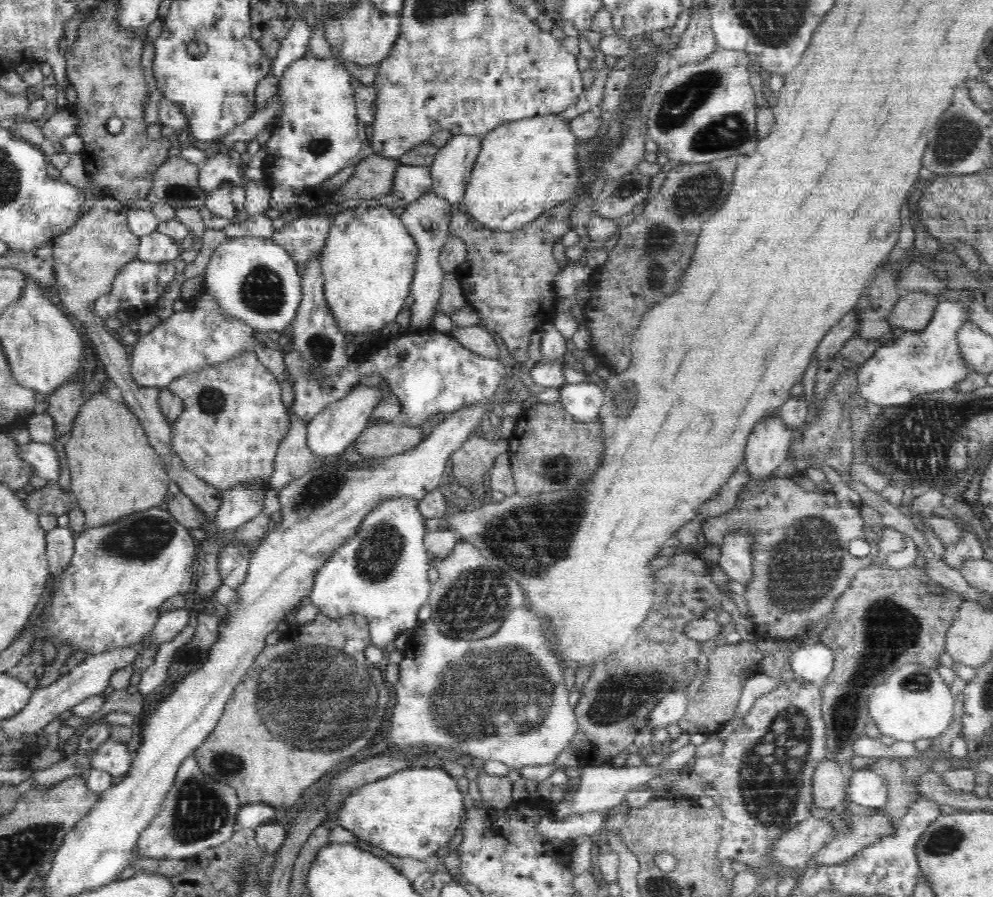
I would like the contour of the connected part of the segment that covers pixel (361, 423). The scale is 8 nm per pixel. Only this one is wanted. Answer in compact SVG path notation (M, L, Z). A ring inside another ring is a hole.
M360 386L356 390L350 389L338 401L326 405L324 409L310 420L307 424L307 445L313 452L316 460L342 455L344 450L352 445L360 436L362 430L366 428L366 420L370 418L374 406L382 400L382 392L374 390L374 388L366 388Z

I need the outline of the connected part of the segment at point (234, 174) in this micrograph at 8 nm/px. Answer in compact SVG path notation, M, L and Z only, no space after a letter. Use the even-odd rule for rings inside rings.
M226 151L200 164L198 185L206 196L221 184L236 184L244 188L244 179L240 177L239 165Z

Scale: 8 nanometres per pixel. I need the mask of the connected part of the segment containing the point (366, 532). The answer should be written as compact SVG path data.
M396 496L380 500L365 514L356 534L350 540L338 545L324 564L313 576L312 593L308 598L311 605L316 606L319 612L328 617L344 617L348 614L358 613L365 616L371 631L371 644L384 649L386 644L396 640L404 630L417 626L418 612L426 602L429 602L431 583L428 579L430 560L428 551L422 546L422 538L426 536L424 518L416 510L414 498Z

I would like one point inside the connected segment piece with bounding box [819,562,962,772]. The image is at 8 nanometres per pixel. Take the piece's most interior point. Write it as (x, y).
(888, 618)

